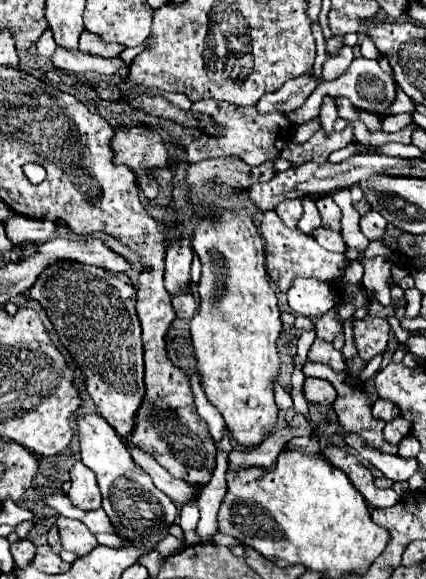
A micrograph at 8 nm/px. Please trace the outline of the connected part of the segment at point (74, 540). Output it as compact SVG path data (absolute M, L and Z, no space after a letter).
M59 516L57 528L59 528L61 544L65 550L73 550L79 556L85 556L97 546L97 538L85 528L85 524L81 520L71 520L71 518Z

